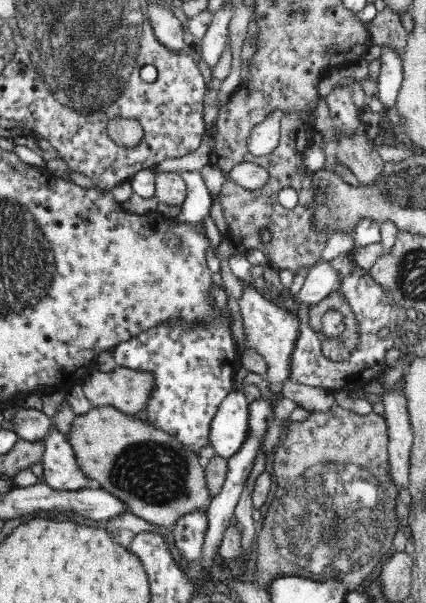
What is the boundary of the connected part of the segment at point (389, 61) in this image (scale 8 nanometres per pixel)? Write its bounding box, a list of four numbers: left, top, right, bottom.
[377,48,403,113]

